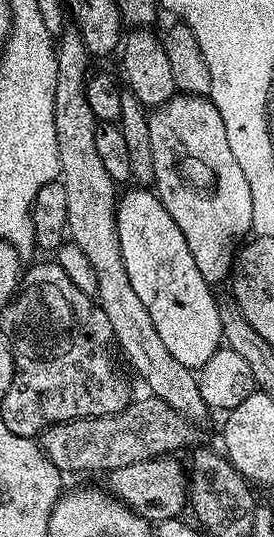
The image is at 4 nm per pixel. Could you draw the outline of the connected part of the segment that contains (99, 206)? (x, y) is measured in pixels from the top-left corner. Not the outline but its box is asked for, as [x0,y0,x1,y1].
[55,28,211,424]

